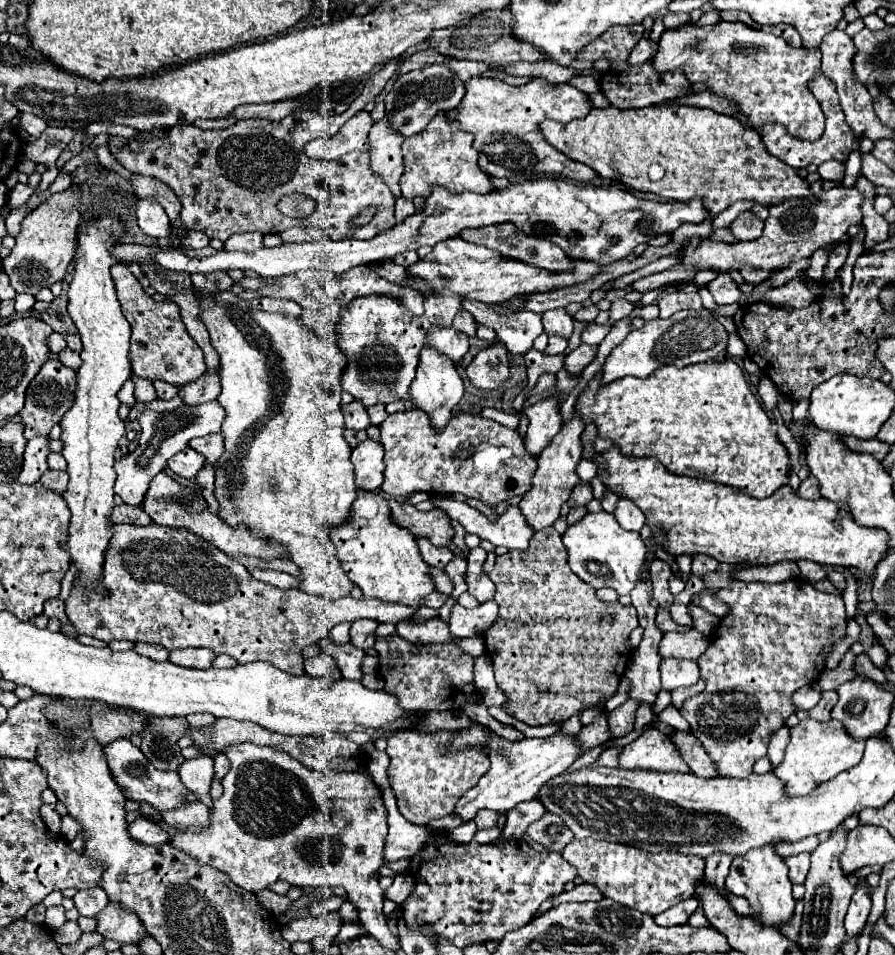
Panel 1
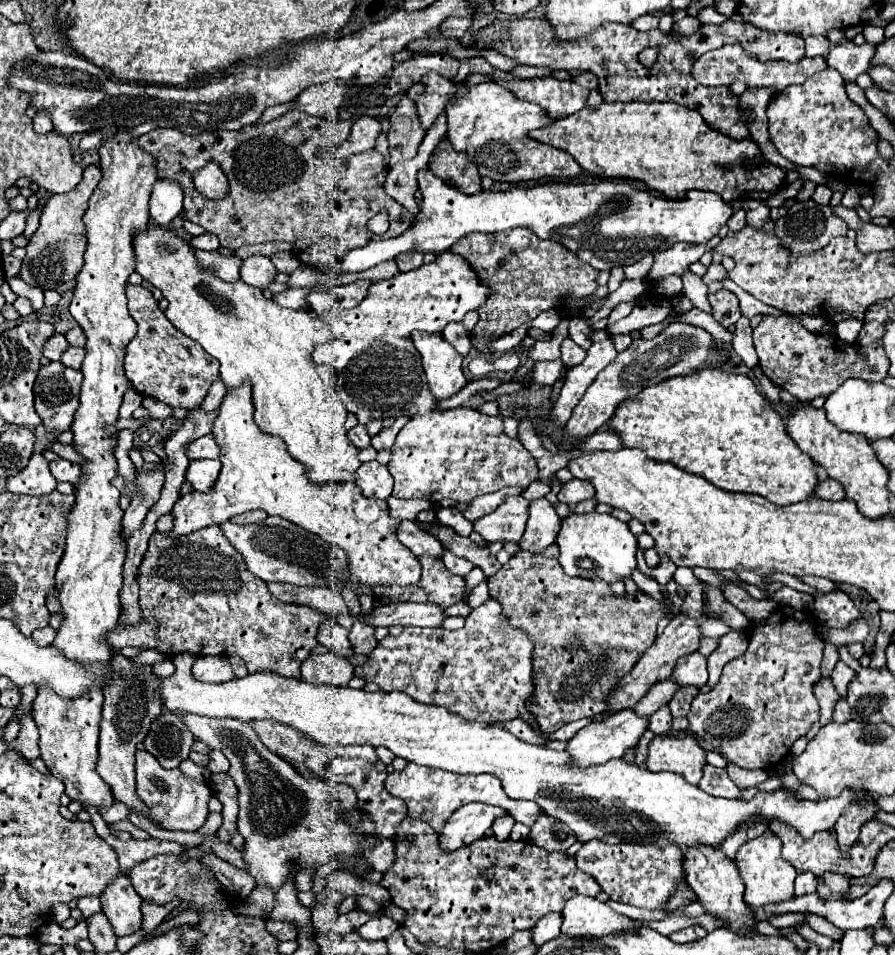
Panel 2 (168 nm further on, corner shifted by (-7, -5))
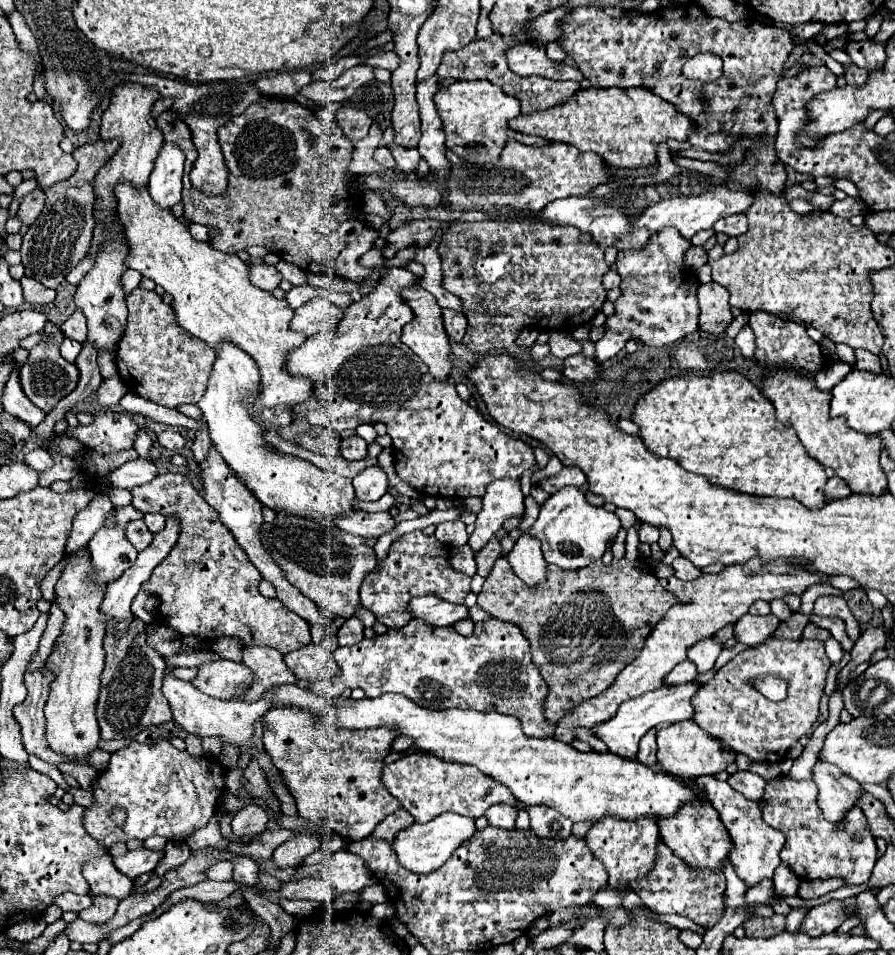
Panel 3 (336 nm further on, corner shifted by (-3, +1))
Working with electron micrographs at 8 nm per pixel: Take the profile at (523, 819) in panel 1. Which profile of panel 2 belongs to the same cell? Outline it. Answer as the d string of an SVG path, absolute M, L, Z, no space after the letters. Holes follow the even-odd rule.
M408 762L404 770L388 774L386 790L406 802L408 816L420 818L422 822L430 824L436 832L440 830L440 826L444 826L444 822L448 822L448 818L452 816L452 812L456 808L460 808L468 802L484 802L484 804L502 806L508 810L508 814L516 822L520 822L524 826L532 826L532 822L536 822L536 816L540 816L540 806L536 806L536 802L528 802L528 800L518 802L518 800L508 798L500 786L500 778L496 778L494 774L476 774L476 776L452 774L452 772L420 766L416 762Z

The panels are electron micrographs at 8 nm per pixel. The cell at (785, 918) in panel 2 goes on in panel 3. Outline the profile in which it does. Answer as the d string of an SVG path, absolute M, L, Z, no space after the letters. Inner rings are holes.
M856 896L852 898L846 898L844 902L842 900L830 900L826 904L820 904L820 906L814 906L806 918L802 920L802 926L800 930L808 936L822 936L822 934L830 934L834 930L840 928L840 924L846 920L844 916L844 904L852 904Z

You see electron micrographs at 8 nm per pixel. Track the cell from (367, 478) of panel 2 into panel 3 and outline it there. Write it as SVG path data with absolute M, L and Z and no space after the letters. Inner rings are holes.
M372 466L354 478L354 490L358 500L378 500L388 490L388 476L382 468Z

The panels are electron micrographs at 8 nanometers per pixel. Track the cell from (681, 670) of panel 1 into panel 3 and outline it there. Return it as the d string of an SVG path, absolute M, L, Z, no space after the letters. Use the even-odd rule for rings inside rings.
M714 638L700 640L700 644L694 644L692 648L688 648L688 658L696 664L698 672L704 674L714 668L714 662L722 652L722 648L724 648L724 642L718 642Z

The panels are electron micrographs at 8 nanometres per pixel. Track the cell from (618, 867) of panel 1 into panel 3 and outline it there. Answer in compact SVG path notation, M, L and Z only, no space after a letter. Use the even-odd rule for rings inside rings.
M606 816L604 820L596 822L588 834L586 834L586 844L590 852L602 860L604 868L610 874L608 884L610 886L622 886L624 890L630 888L632 880L638 880L650 872L654 866L654 856L656 856L656 846L658 846L658 824L654 820L616 820L616 816Z

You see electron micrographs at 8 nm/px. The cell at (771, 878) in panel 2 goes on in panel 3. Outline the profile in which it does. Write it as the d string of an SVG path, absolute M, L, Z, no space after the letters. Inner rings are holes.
M700 776L698 778L700 784L704 784L706 788L706 794L708 794L708 800L710 804L718 810L728 834L730 834L730 840L732 840L732 852L730 852L730 862L736 866L736 872L738 876L748 884L748 886L754 886L758 884L760 880L764 878L772 878L774 876L774 870L780 866L780 850L784 846L784 834L774 830L772 826L764 824L762 820L762 812L760 812L760 804L758 802L752 802L748 800L744 794L736 792L734 788L730 788L726 782L720 782L716 780L714 776Z

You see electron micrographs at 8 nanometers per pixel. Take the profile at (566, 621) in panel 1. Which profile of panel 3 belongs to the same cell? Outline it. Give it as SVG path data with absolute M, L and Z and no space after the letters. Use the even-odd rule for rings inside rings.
M498 558L494 570L484 582L478 594L478 606L486 610L492 618L514 622L530 642L532 658L540 658L540 674L546 680L550 692L544 702L544 716L548 722L558 724L576 704L604 692L618 672L626 664L636 660L636 652L644 648L648 632L656 626L656 620L668 612L676 598L660 586L654 568L641 568L642 561L631 562L622 558L614 560L614 566L604 566L602 560L592 562L580 570L562 570L558 566L548 566L548 580L542 586L530 588L512 572L506 558Z

